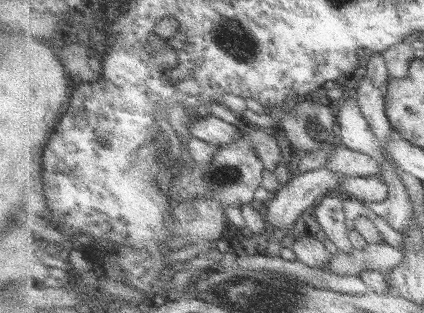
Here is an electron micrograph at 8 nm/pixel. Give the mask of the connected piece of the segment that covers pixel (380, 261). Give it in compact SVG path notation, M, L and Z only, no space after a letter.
M384 242L369 243L364 250L339 251L327 264L327 268L322 269L336 274L356 276L358 279L365 270L393 271L404 261L405 252L400 247L394 247Z

